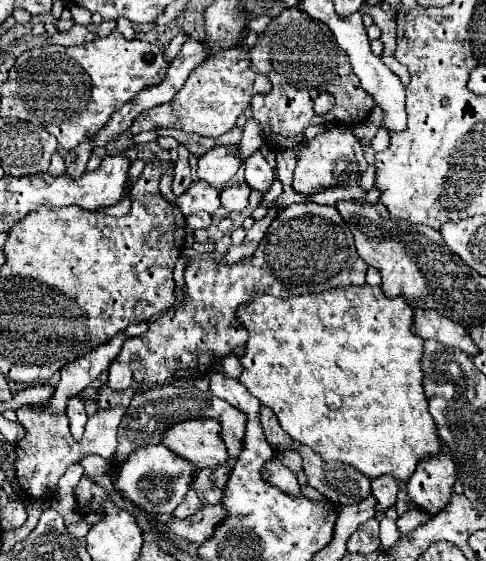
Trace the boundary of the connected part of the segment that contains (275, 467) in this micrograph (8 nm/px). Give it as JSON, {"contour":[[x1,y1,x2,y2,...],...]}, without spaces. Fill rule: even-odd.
{"contour":[[273,457,271,461,265,463,263,475,265,475,265,479,271,485,279,487,285,493,291,493,291,495,299,495,301,493,301,487,299,487,299,483,295,479,295,473,291,469,287,469,277,457]]}

